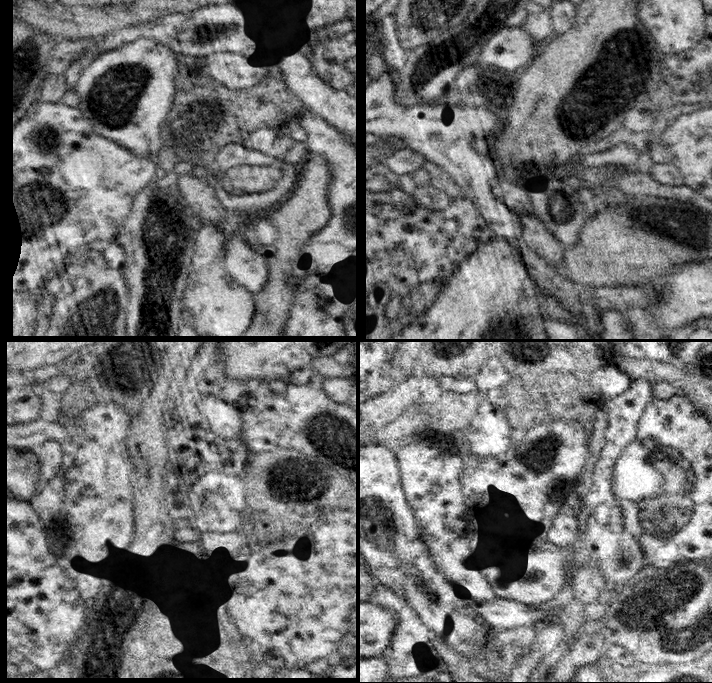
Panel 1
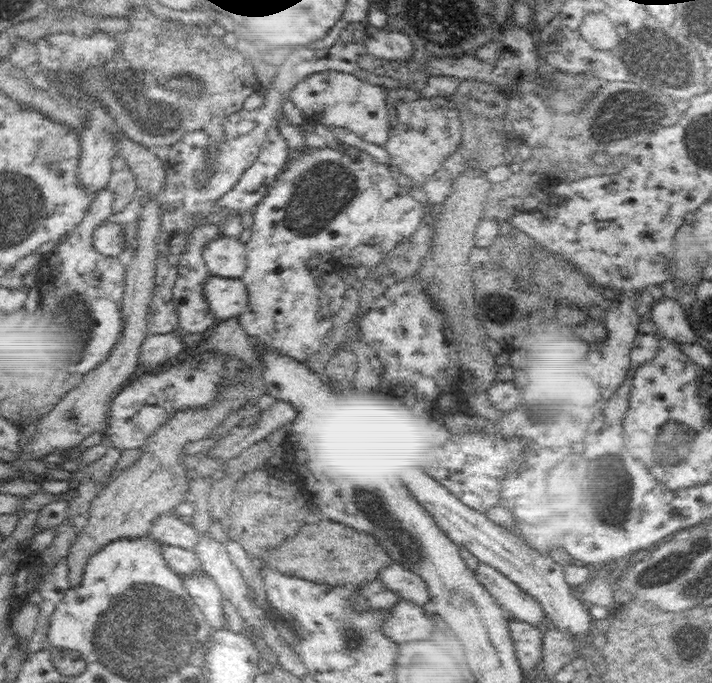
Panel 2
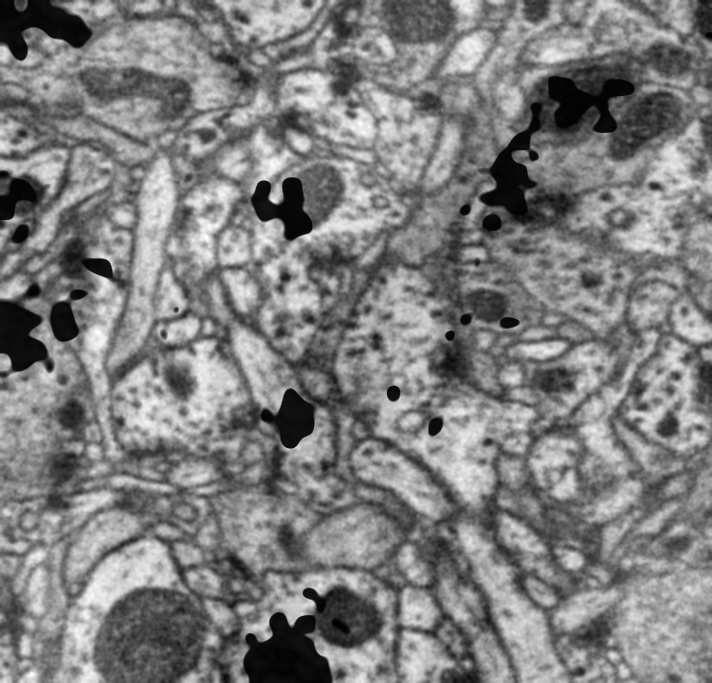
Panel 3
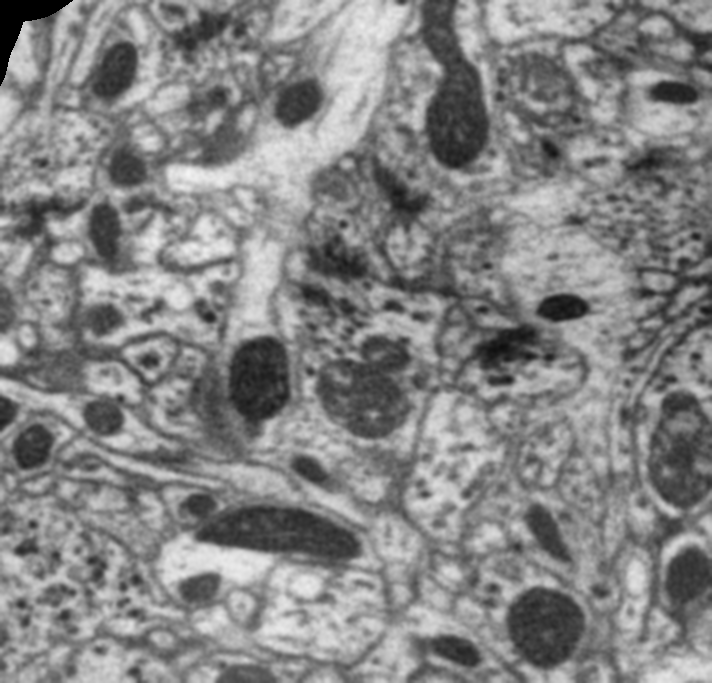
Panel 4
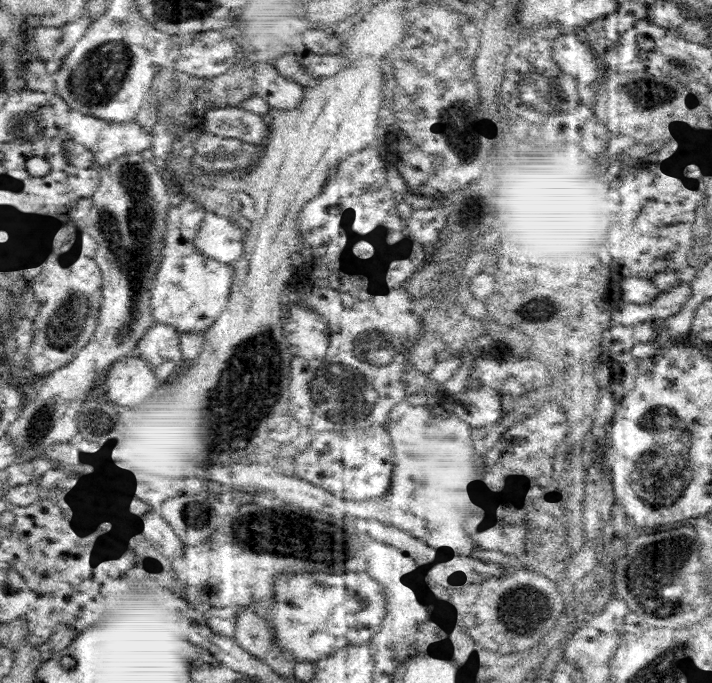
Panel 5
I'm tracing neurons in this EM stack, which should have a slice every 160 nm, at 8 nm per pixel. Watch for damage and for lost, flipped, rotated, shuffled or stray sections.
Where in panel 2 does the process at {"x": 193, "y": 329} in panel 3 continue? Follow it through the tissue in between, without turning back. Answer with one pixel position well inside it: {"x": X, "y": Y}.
{"x": 157, "y": 350}

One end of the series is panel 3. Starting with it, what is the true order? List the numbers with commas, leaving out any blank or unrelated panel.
3, 2, 1, 5, 4

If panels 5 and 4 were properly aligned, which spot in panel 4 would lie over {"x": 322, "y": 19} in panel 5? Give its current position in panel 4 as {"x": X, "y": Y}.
{"x": 301, "y": 15}

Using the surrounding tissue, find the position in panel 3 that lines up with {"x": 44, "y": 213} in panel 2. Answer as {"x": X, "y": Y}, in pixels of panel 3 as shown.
{"x": 53, "y": 193}

